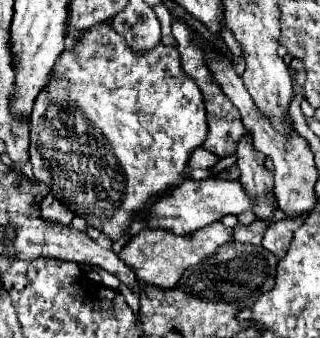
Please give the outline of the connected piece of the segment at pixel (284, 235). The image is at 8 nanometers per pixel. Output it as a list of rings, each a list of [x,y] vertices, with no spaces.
[[[288,217],[284,221],[272,223],[262,239],[262,245],[272,251],[278,259],[282,259],[286,255],[286,251],[290,249],[290,241],[294,231],[304,223],[304,217]]]

